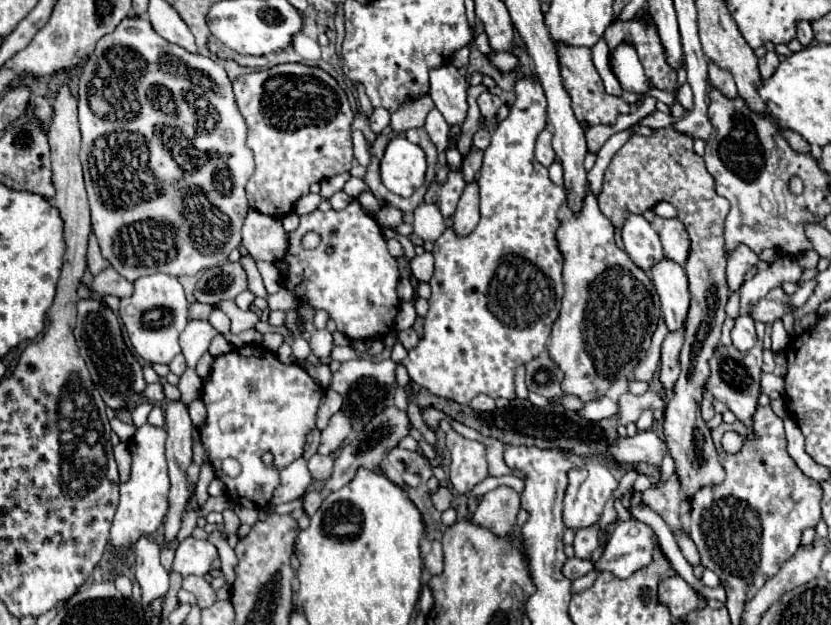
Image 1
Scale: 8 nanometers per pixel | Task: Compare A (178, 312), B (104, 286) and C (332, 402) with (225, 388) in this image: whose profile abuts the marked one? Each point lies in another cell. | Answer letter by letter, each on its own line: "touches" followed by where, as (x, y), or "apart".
A: apart
B: apart
C: touches (321, 398)

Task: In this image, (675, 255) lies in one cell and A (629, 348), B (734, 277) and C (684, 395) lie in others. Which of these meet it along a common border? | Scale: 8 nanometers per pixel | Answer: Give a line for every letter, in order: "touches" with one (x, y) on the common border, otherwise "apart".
A: apart
B: apart
C: touches (689, 239)

